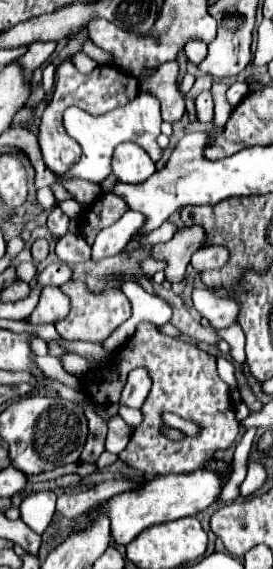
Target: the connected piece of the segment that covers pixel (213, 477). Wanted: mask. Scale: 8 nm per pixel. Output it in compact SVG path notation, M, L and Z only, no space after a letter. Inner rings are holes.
M231 465L223 471L199 469L199 471L187 473L187 475L157 475L155 479L145 481L141 487L137 487L133 491L125 491L121 495L115 495L113 499L109 499L99 509L89 509L87 513L79 515L73 521L73 525L69 527L69 533L79 533L79 531L87 529L97 517L105 515L111 521L111 539L113 539L113 543L115 545L127 545L143 529L147 529L151 525L159 525L159 523L181 519L181 517L197 515L199 511L203 511L205 507L215 503L217 495L221 493L221 483L219 483L221 475L231 475Z

